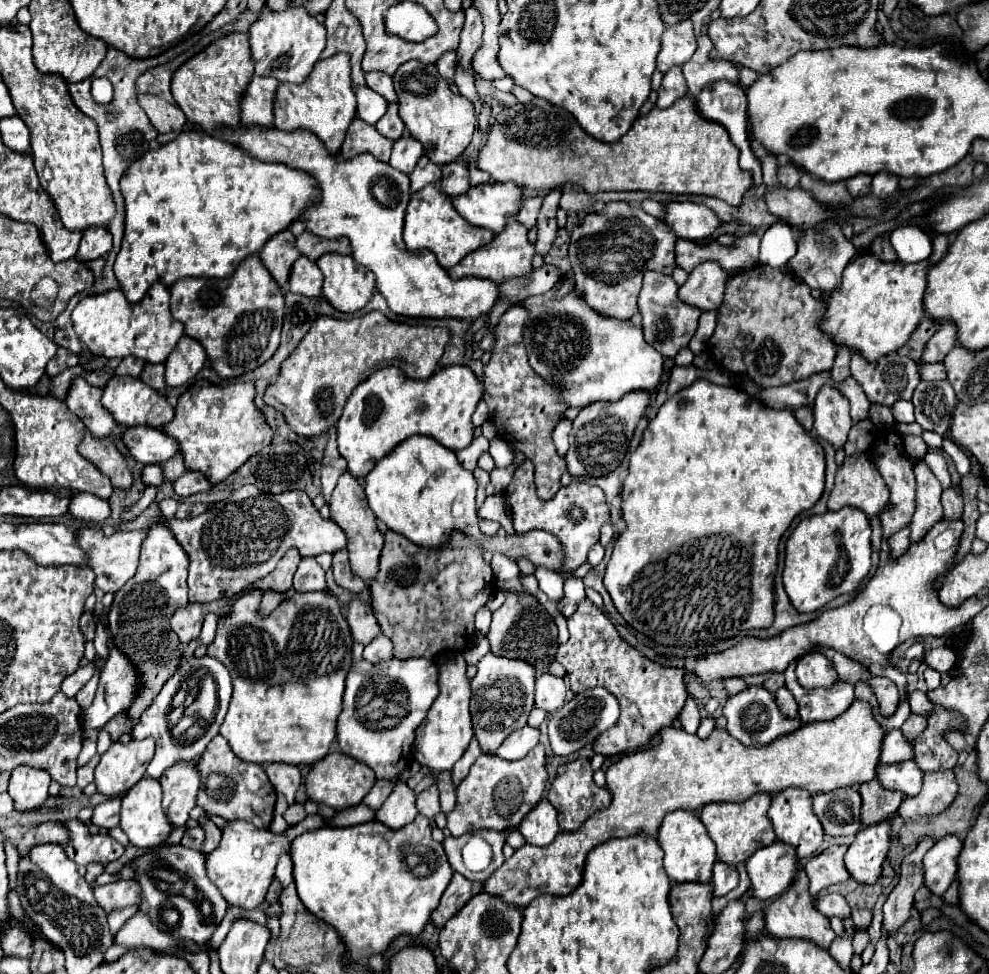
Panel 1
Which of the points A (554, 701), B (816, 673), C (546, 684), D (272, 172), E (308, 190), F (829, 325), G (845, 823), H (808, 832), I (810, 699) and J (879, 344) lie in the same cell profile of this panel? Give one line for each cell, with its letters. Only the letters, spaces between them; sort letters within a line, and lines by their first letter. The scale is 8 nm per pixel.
A C
B
D E
F J
G
H
I

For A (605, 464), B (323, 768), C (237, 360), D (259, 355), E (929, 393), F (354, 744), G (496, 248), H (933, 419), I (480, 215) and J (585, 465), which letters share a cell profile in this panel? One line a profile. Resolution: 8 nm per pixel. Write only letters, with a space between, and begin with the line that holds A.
A J
B
C D
E H
F
G
I

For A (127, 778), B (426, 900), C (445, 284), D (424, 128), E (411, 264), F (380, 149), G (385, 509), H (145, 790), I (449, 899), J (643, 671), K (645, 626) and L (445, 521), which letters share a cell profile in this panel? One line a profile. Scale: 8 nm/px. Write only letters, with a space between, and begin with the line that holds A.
A
B
C E
D
F
G L
H
I
J
K

